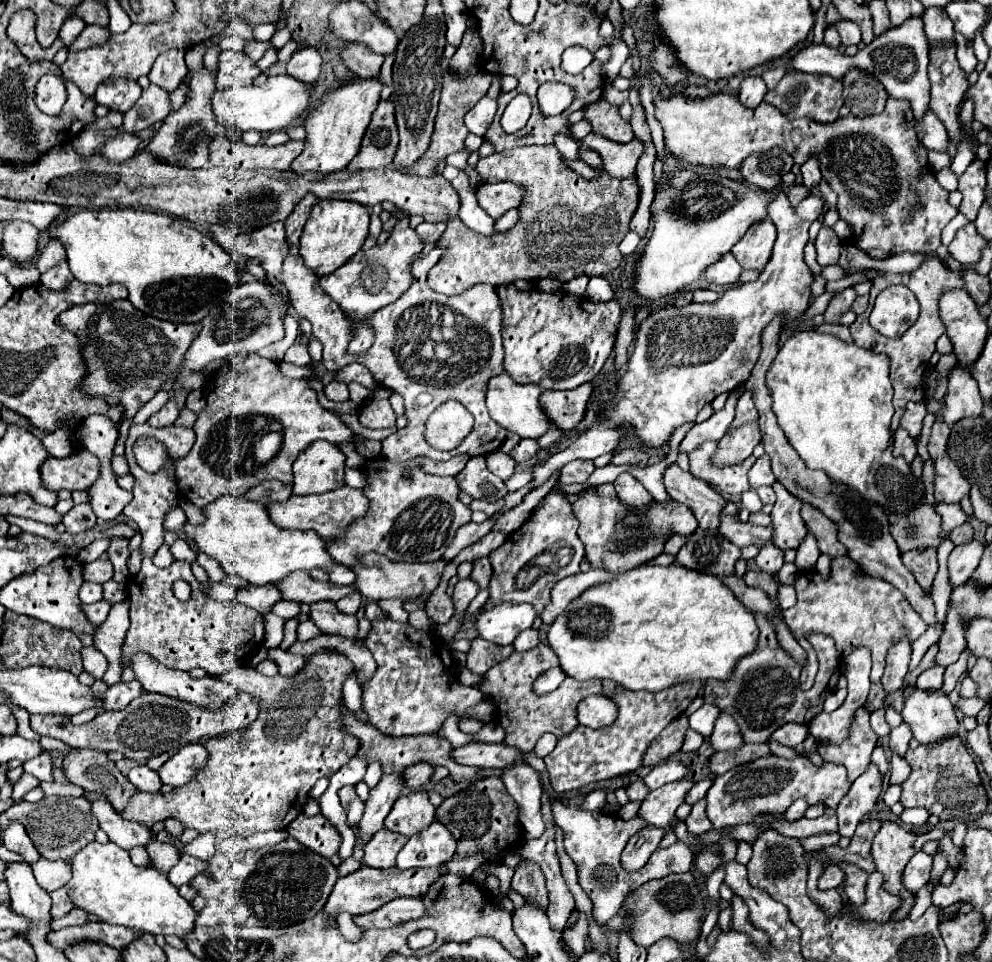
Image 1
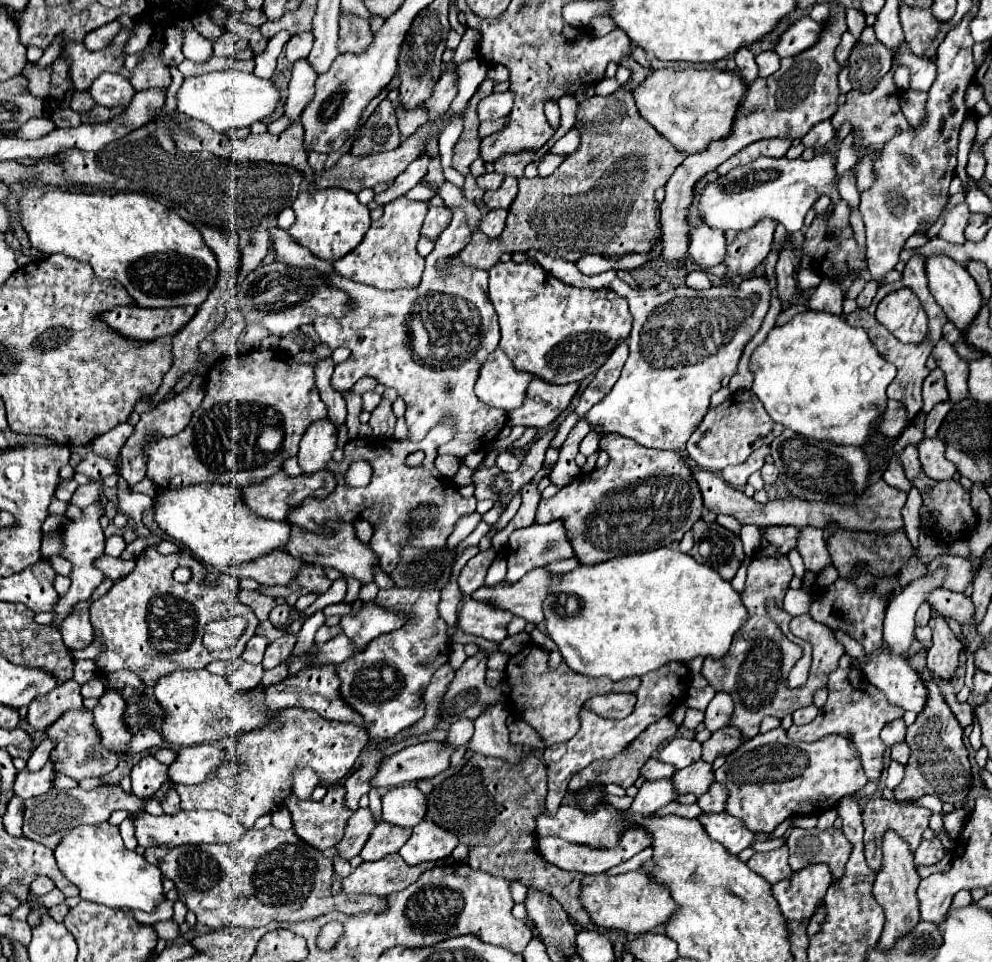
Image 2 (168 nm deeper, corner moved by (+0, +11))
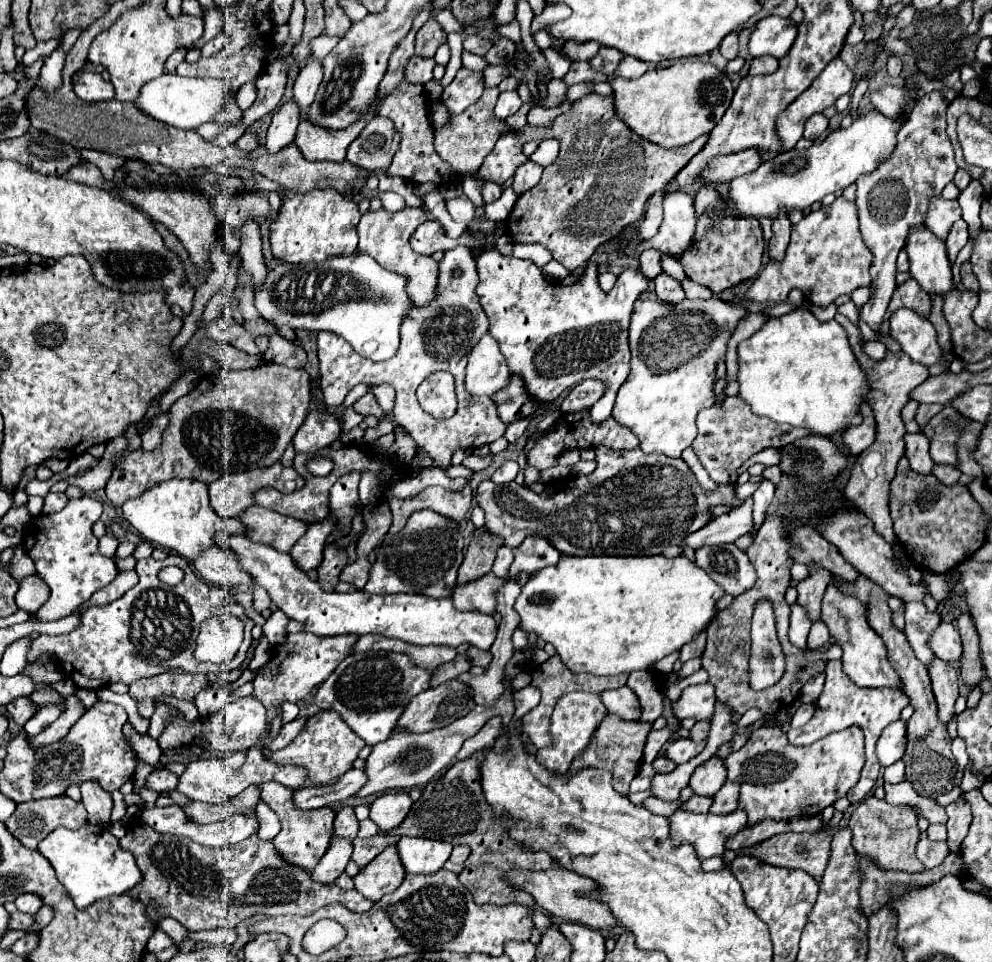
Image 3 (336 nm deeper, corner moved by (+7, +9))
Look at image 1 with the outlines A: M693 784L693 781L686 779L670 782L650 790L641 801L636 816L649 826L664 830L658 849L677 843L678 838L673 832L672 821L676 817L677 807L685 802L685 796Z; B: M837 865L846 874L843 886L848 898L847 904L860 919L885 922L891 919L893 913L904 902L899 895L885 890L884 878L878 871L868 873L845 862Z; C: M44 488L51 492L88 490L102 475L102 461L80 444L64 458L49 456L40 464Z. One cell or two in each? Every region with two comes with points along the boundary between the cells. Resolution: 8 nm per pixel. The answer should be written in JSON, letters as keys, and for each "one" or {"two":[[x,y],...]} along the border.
{"A":"one","B":{"two":[[869,873],[866,880],[865,902],[861,906],[854,904],[850,906]]},"C":"one"}

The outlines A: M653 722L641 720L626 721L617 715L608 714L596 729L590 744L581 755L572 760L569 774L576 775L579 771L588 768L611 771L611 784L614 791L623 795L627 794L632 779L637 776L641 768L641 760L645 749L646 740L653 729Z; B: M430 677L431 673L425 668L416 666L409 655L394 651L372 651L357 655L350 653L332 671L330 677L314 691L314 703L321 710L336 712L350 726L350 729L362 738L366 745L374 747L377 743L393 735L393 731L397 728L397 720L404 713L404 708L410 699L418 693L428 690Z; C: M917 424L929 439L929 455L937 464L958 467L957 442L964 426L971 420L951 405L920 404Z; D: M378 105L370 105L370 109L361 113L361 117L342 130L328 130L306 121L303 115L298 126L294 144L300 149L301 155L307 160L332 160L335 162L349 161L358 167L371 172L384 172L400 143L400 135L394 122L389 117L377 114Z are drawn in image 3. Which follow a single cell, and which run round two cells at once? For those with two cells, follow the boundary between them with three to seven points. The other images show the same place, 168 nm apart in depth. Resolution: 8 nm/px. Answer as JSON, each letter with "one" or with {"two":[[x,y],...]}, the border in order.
{"A":"one","B":"one","C":{"two":[[944,408],[932,418],[922,430]]},"D":{"two":[[376,113],[347,147],[345,159]]}}

